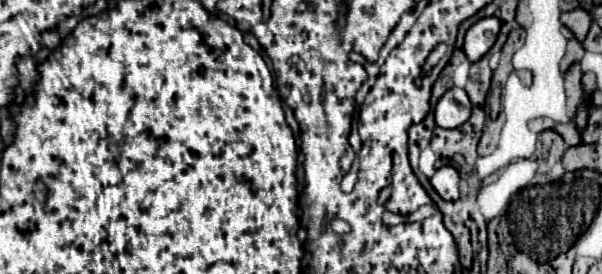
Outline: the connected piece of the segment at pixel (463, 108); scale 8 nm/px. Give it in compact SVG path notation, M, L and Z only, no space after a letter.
M450 88L436 106L436 124L440 128L460 128L470 118L470 100L462 88Z

